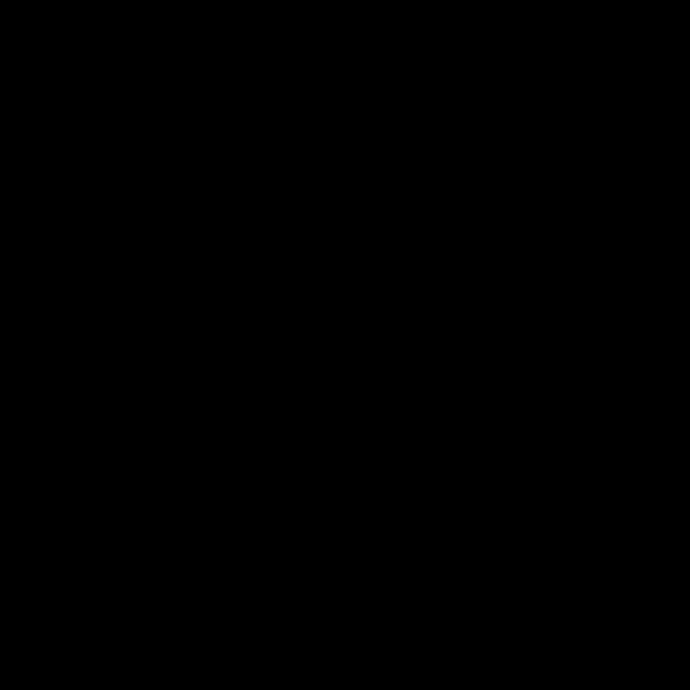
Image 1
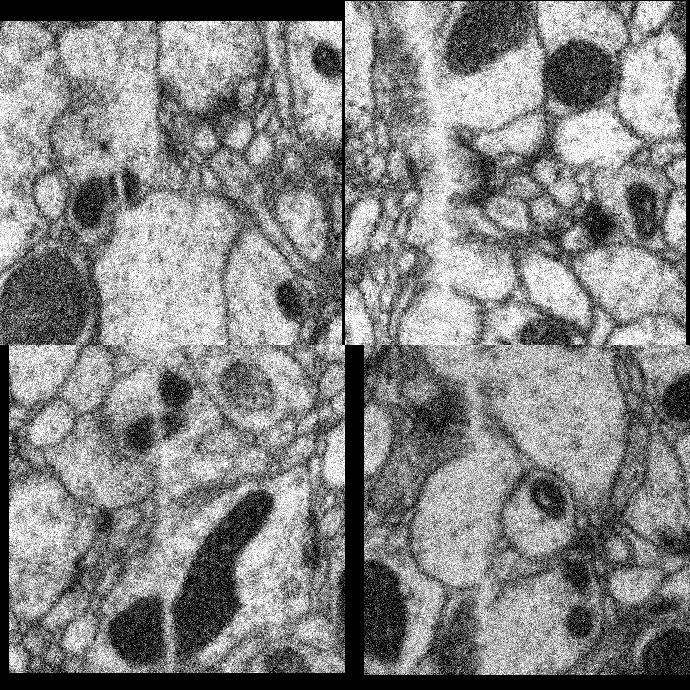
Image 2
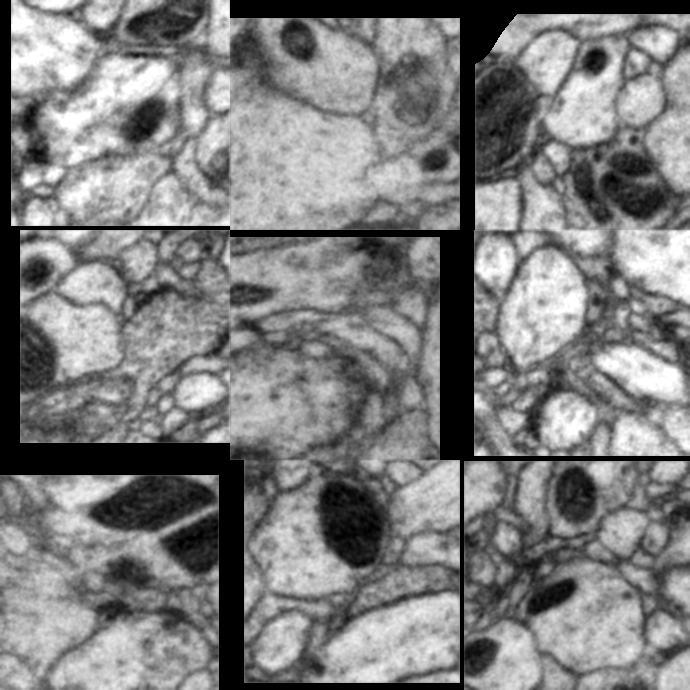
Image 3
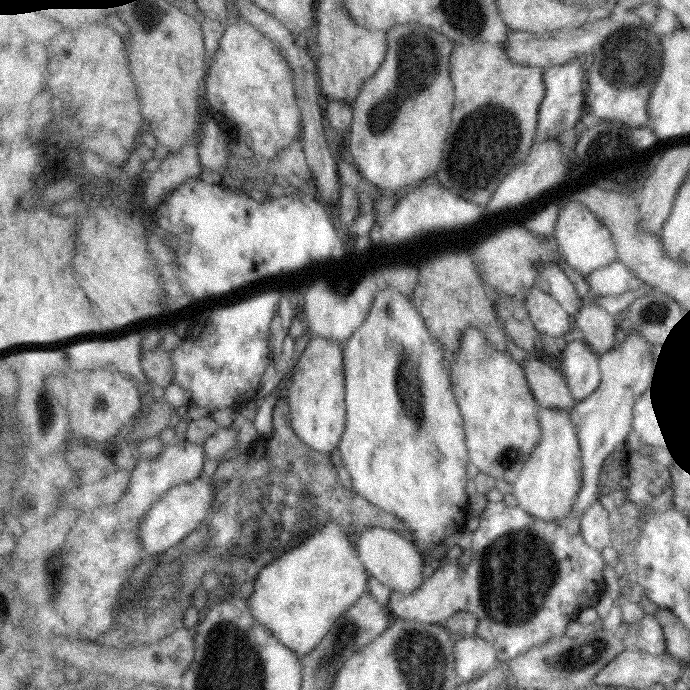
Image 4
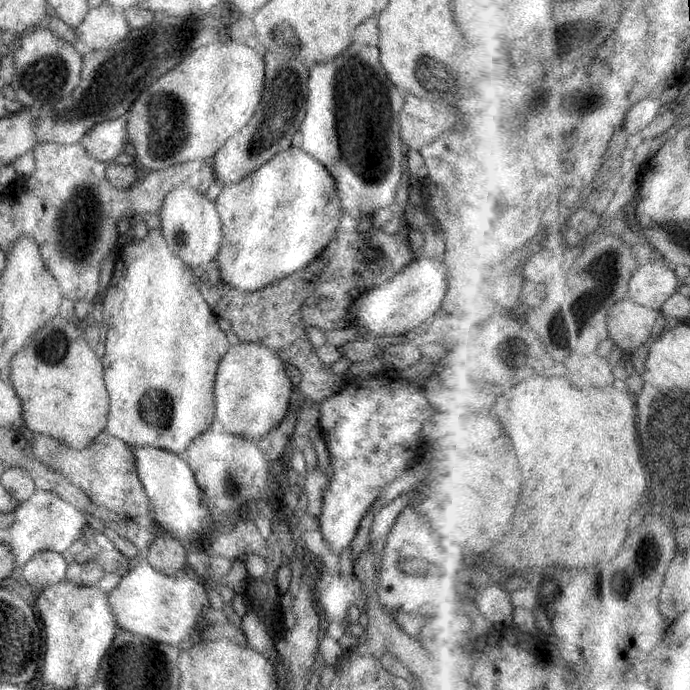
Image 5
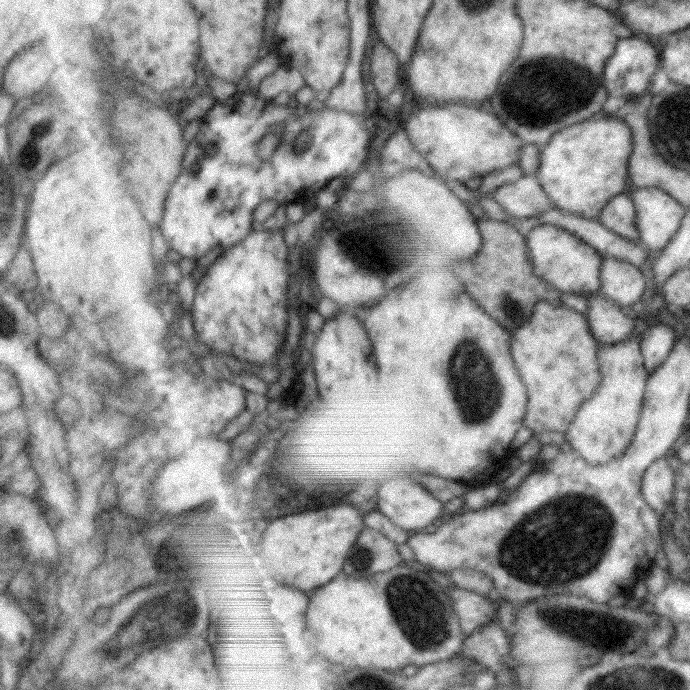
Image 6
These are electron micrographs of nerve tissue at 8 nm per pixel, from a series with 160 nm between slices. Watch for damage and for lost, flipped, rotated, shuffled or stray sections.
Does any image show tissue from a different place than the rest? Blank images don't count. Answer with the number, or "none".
none

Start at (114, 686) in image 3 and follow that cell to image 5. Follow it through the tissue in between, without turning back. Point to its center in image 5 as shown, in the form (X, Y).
(679, 179)

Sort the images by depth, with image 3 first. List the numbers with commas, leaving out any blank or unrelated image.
3, 2, 5, 4, 6

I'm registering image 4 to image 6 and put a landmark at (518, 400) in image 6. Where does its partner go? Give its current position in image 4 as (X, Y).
(458, 447)

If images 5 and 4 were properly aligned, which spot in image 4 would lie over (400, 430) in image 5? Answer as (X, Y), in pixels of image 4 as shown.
(213, 347)

